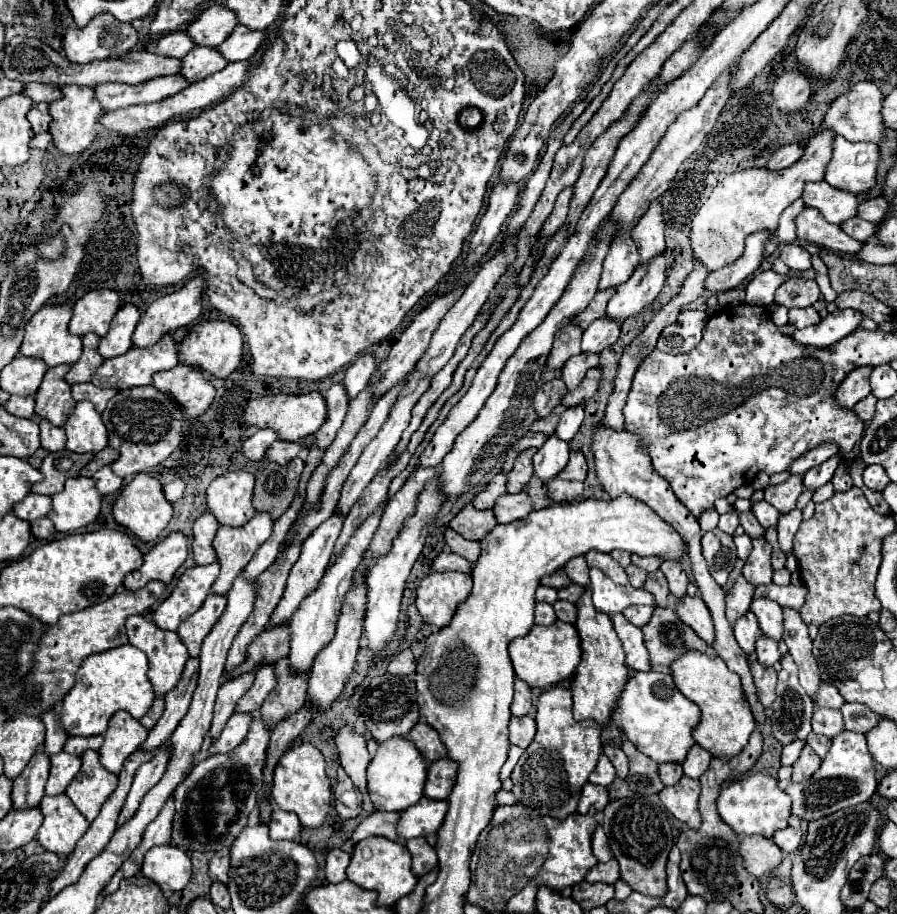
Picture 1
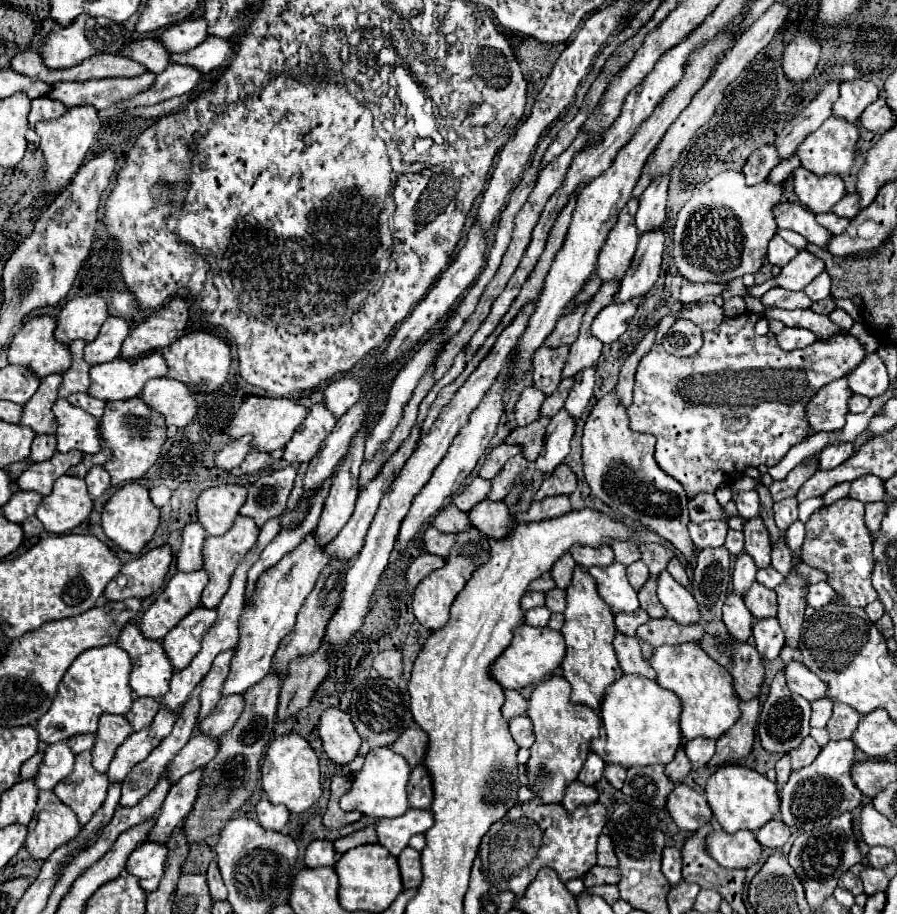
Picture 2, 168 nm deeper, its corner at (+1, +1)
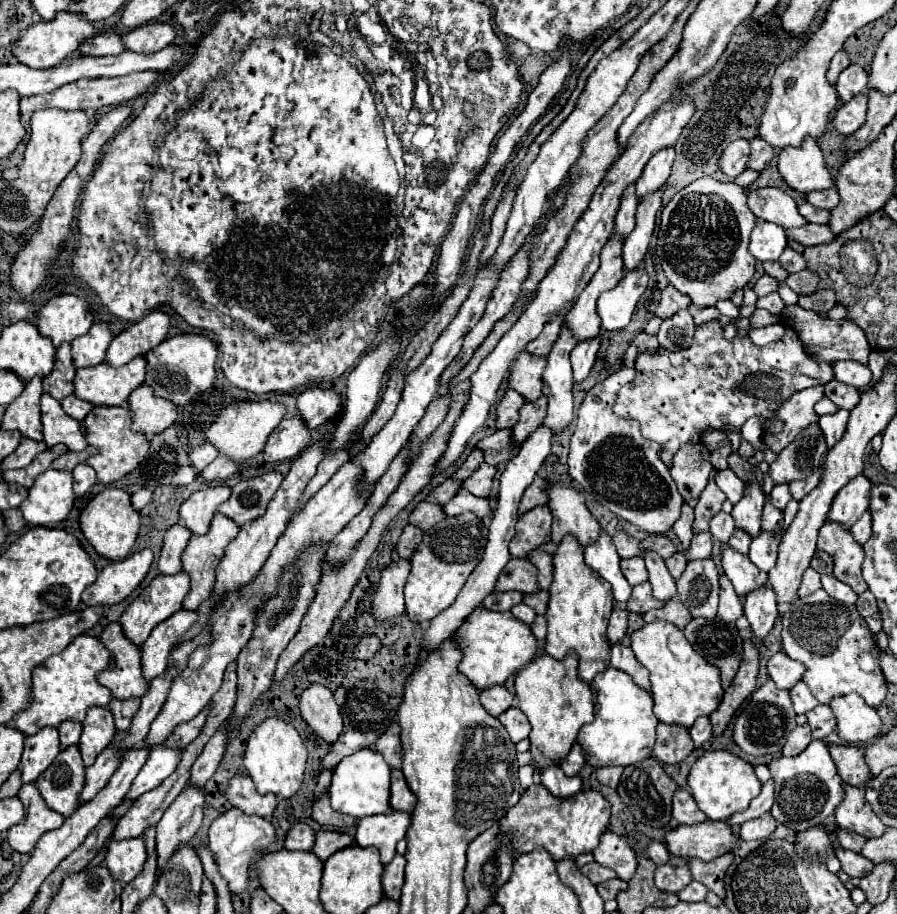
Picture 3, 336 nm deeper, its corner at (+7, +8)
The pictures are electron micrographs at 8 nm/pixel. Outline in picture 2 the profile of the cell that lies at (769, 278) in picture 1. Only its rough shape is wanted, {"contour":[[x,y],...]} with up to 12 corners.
{"contour":[[801,250],[775,278],[785,290],[803,290],[825,262]]}

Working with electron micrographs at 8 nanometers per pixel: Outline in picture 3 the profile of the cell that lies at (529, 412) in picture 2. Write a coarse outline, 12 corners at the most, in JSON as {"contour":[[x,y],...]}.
{"contour":[[509,389],[497,407],[497,429],[513,427],[525,405]]}

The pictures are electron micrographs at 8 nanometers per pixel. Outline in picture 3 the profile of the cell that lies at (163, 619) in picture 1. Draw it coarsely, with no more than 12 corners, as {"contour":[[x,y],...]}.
{"contour":[[157,575],[119,623],[137,645],[181,609],[187,575]]}

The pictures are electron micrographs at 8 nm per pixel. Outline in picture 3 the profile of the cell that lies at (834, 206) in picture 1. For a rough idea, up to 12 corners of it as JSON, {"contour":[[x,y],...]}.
{"contour":[[813,139],[779,153],[779,173],[799,191],[833,187]]}

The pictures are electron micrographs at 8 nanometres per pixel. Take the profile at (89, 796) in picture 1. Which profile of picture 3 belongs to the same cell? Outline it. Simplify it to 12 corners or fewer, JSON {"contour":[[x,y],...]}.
{"contour":[[79,747],[61,751],[37,779],[53,811],[81,805],[85,765]]}

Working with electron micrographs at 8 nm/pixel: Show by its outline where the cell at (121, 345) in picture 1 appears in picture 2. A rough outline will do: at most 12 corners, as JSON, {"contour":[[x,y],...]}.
{"contour":[[107,318],[99,336],[85,346],[95,366],[119,358],[129,324]]}

